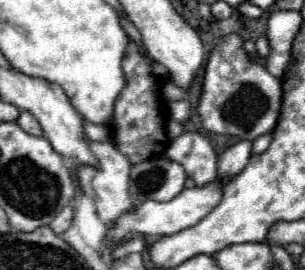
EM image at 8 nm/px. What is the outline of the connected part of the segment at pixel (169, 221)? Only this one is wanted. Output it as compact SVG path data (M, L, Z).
M213 181L205 187L183 189L177 197L173 197L167 203L159 203L159 201L151 201L151 199L143 201L133 209L133 213L123 213L121 217L117 217L117 225L113 225L113 229L109 229L107 241L119 245L123 241L123 237L129 233L141 233L141 235L151 235L151 237L179 233L181 229L187 229L189 225L195 225L197 221L201 221L211 211L221 201L221 191L223 191L223 185L219 181Z

